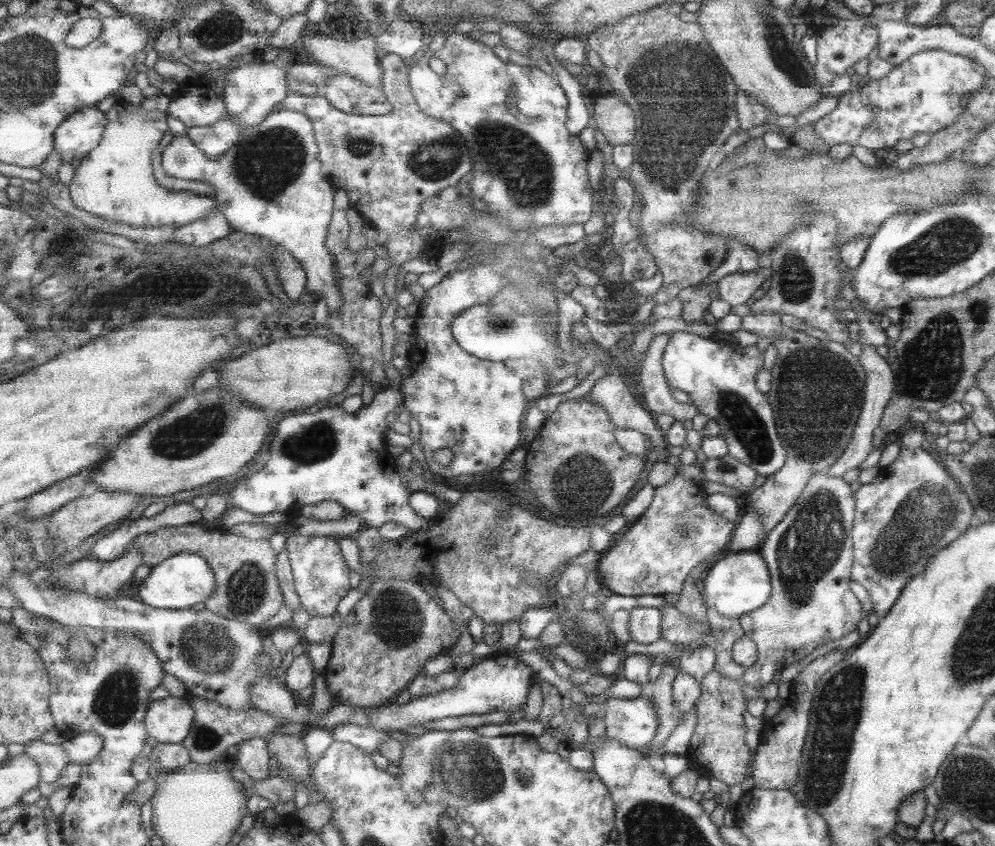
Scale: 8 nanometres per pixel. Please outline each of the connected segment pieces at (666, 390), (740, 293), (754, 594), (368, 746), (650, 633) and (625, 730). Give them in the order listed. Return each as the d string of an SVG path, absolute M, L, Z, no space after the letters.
M669 335L655 337L641 362L640 390L647 410L653 414L668 414L676 421L692 421L701 413L693 404L679 404L673 394L664 371L662 358Z
M759 267L753 272L740 272L722 278L718 282L718 298L730 306L741 306L759 288L763 281L767 281L770 267Z
M742 551L721 556L710 569L704 582L704 597L708 608L714 608L731 618L741 618L759 609L771 596L771 575L767 563L756 551Z
M347 723L336 726L333 730L333 738L339 742L351 742L353 746L360 747L369 756L378 752L379 745L382 745L388 738L389 734L384 730L377 730L373 727L363 727L363 724Z
M635 608L630 611L629 632L633 641L651 644L664 636L662 609Z
M647 694L634 699L607 699L596 707L604 709L604 724L609 738L633 750L652 746L660 730L660 718Z

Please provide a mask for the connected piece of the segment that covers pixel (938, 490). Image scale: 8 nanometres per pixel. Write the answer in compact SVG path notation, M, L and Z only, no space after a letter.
M901 447L894 462L891 462L891 464L885 467L881 467L874 480L871 480L869 484L861 484L861 486L853 493L854 517L851 531L849 532L849 538L852 542L850 580L851 582L860 584L867 591L867 596L871 603L870 612L876 614L879 619L888 613L889 607L897 600L905 582L924 569L925 563L929 560L929 557L931 557L932 554L939 552L939 550L945 549L945 546L949 546L955 538L959 538L971 525L974 513L973 505L969 502L966 494L962 493L957 482L955 482L955 480L953 480L953 478L945 471L944 466L937 461L938 460L934 456L931 456L931 454L921 448L909 449Z

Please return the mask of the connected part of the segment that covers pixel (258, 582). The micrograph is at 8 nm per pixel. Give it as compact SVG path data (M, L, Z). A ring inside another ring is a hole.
M200 519L195 523L141 534L133 546L139 548L144 564L150 568L182 553L196 553L208 559L215 573L216 592L204 608L225 618L247 621L262 628L263 622L273 618L284 604L284 593L276 573L278 554L273 552L269 539L249 540L237 534L225 534L205 526Z

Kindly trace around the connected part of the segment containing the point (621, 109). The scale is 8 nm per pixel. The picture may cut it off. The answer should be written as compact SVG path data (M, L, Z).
M600 95L593 109L594 127L606 137L608 144L632 144L636 138L636 111L621 96Z

